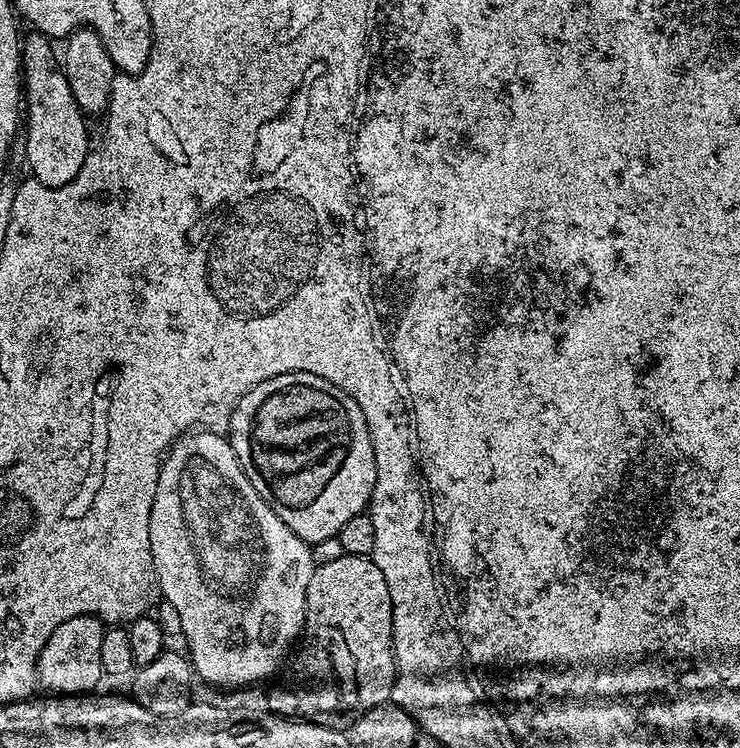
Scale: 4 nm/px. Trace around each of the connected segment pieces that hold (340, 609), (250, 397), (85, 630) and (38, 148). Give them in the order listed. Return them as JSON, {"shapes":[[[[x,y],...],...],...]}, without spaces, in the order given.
{"shapes":[[[[345,554],[334,562],[313,567],[310,586],[306,586],[304,627],[295,652],[291,657],[292,665],[291,660],[287,665],[288,672],[281,671],[275,681],[277,684],[267,689],[266,708],[272,715],[347,730],[358,718],[362,718],[362,714],[374,710],[374,706],[391,701],[396,681],[396,655],[392,652],[392,603],[386,578],[382,578],[382,570],[378,570],[371,558]]],[[[305,372],[278,374],[251,388],[238,402],[238,406],[230,418],[226,439],[232,445],[234,454],[242,466],[246,478],[250,478],[254,490],[258,490],[258,494],[262,494],[262,498],[272,507],[274,514],[278,514],[278,518],[282,518],[282,522],[286,522],[286,526],[290,526],[290,530],[294,530],[294,534],[298,534],[298,538],[302,538],[310,546],[331,536],[339,536],[342,526],[346,526],[346,522],[350,522],[350,518],[361,515],[369,507],[372,491],[376,485],[376,463],[374,462],[374,446],[370,442],[364,410],[358,406],[358,402],[354,402],[354,398],[350,398],[350,394],[346,394],[341,388],[334,386],[334,382],[326,382],[326,378],[318,378],[318,374],[306,374]]],[[[79,616],[70,618],[50,634],[46,646],[36,659],[38,684],[41,689],[52,694],[78,696],[92,694],[97,691],[100,680],[105,679],[102,670],[102,638],[105,623],[97,616]]],[[[41,32],[29,33],[22,40],[22,100],[26,105],[26,124],[28,120],[28,129],[22,132],[24,156],[32,171],[29,173],[38,182],[61,188],[80,173],[89,154],[86,117],[78,102],[74,102],[74,94],[70,94],[70,86],[58,67],[57,53],[52,53],[53,41]]]]}

